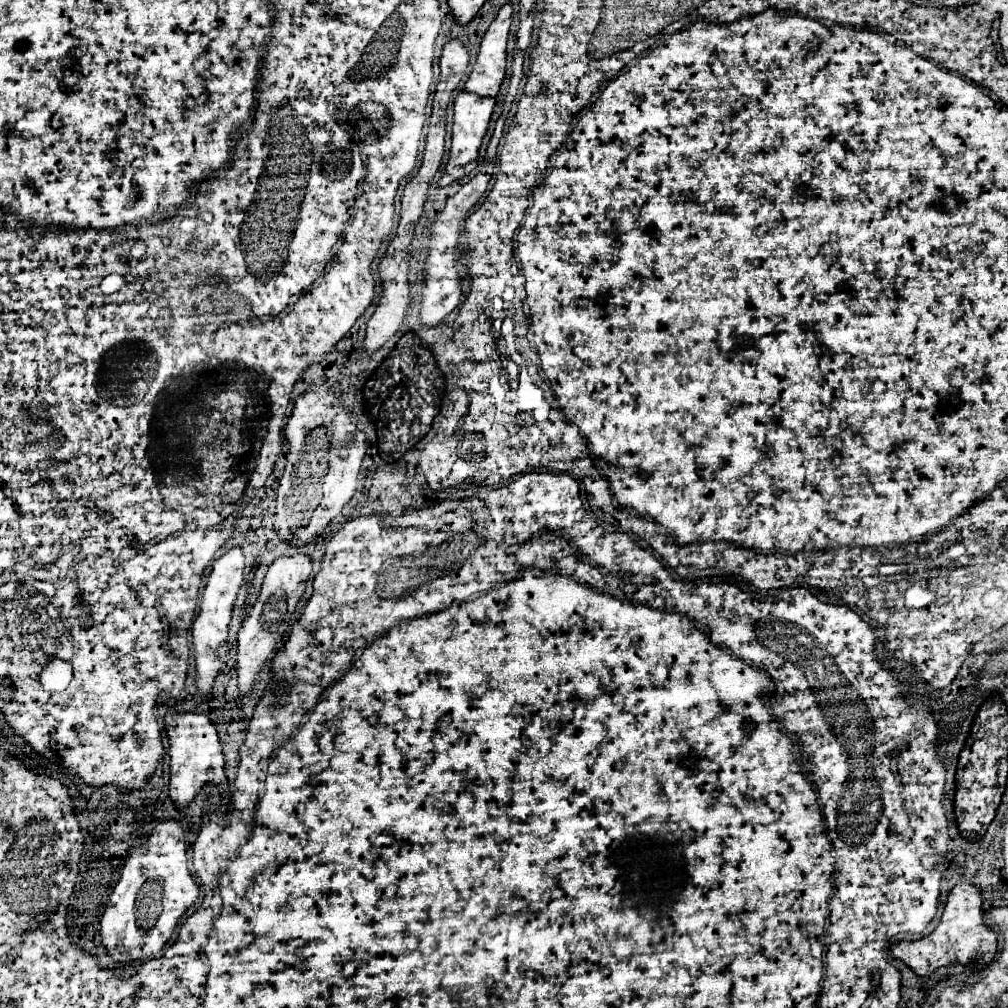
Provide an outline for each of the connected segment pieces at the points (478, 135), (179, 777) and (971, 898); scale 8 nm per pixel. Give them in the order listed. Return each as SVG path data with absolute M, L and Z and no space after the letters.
M461 91L455 97L455 117L453 117L453 145L451 145L451 153L449 153L449 161L445 167L445 175L439 179L439 185L449 185L469 173L475 171L475 167L465 167L469 163L477 161L479 155L479 147L481 141L487 133L489 127L489 119L495 107L495 99L493 97L481 97L477 93L469 93L469 91Z
M185 711L173 713L175 727L167 727L169 737L169 757L171 757L171 783L169 783L169 797L177 805L187 805L199 787L205 783L221 785L221 795L227 797L227 777L225 777L225 759L221 741L217 735L215 725L211 719L201 711Z
M961 881L951 889L943 917L929 937L917 941L901 941L891 947L891 955L909 965L917 975L929 975L937 967L949 965L953 961L965 965L973 963L981 955L995 955L995 953L997 953L997 933L985 925L981 889L971 885L969 881Z

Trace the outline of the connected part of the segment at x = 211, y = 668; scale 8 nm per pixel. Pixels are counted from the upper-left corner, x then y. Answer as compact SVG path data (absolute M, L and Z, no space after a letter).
M239 545L227 549L219 559L215 559L213 569L207 577L207 585L203 589L201 605L199 605L199 615L193 623L193 645L195 645L195 661L197 661L197 687L199 695L207 697L209 687L213 685L213 677L225 669L223 661L217 655L217 647L229 639L229 619L231 619L231 609L237 597L237 591L243 583L243 549Z

